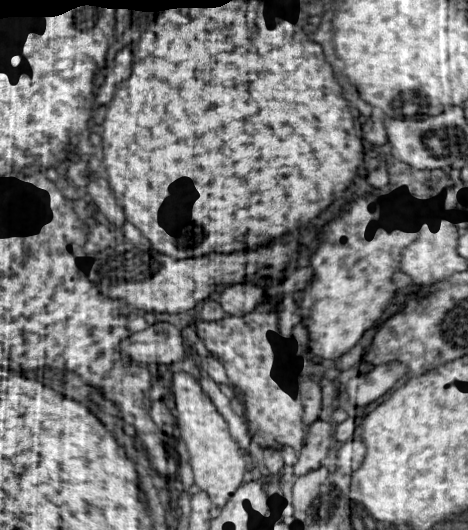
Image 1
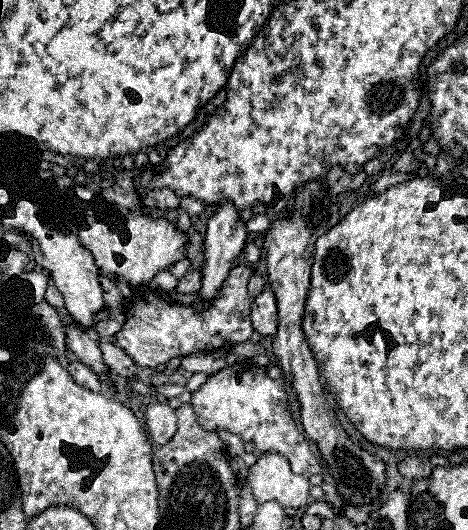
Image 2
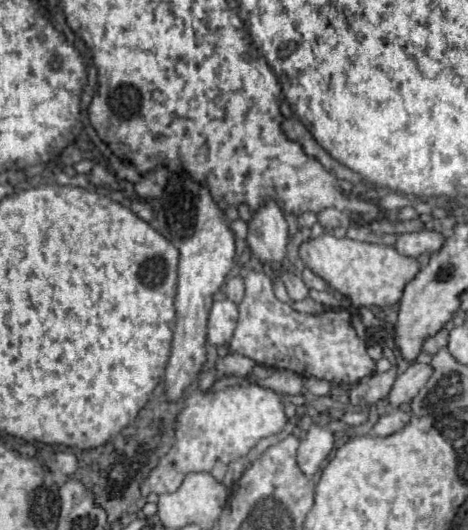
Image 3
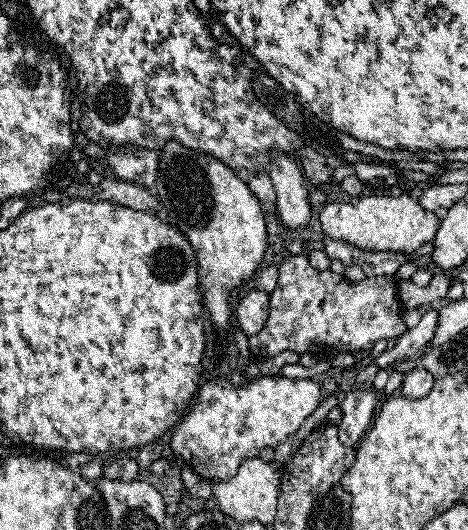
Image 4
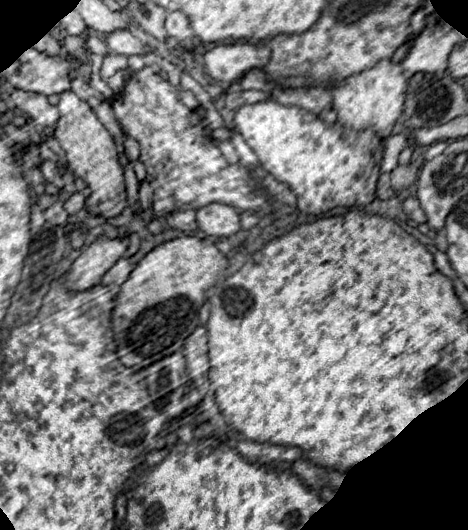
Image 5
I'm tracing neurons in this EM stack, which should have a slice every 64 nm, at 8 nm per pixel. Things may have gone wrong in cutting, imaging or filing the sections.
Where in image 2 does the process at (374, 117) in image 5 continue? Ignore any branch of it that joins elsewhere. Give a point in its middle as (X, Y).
(270, 478)

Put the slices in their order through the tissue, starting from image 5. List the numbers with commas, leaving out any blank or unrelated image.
5, 4, 1, 3, 2

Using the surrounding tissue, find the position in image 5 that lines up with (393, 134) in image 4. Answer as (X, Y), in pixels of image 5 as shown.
(6, 183)

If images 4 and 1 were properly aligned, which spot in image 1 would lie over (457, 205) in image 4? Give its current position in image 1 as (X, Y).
(211, 528)

